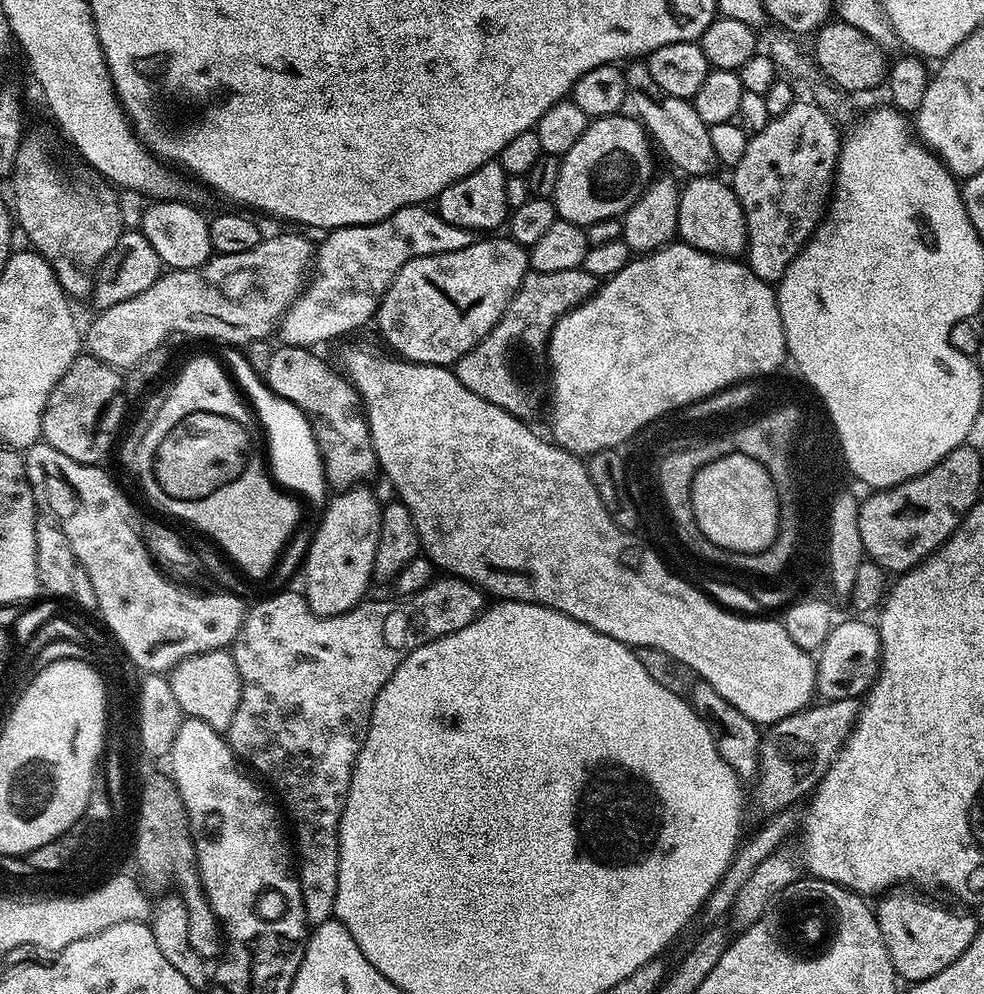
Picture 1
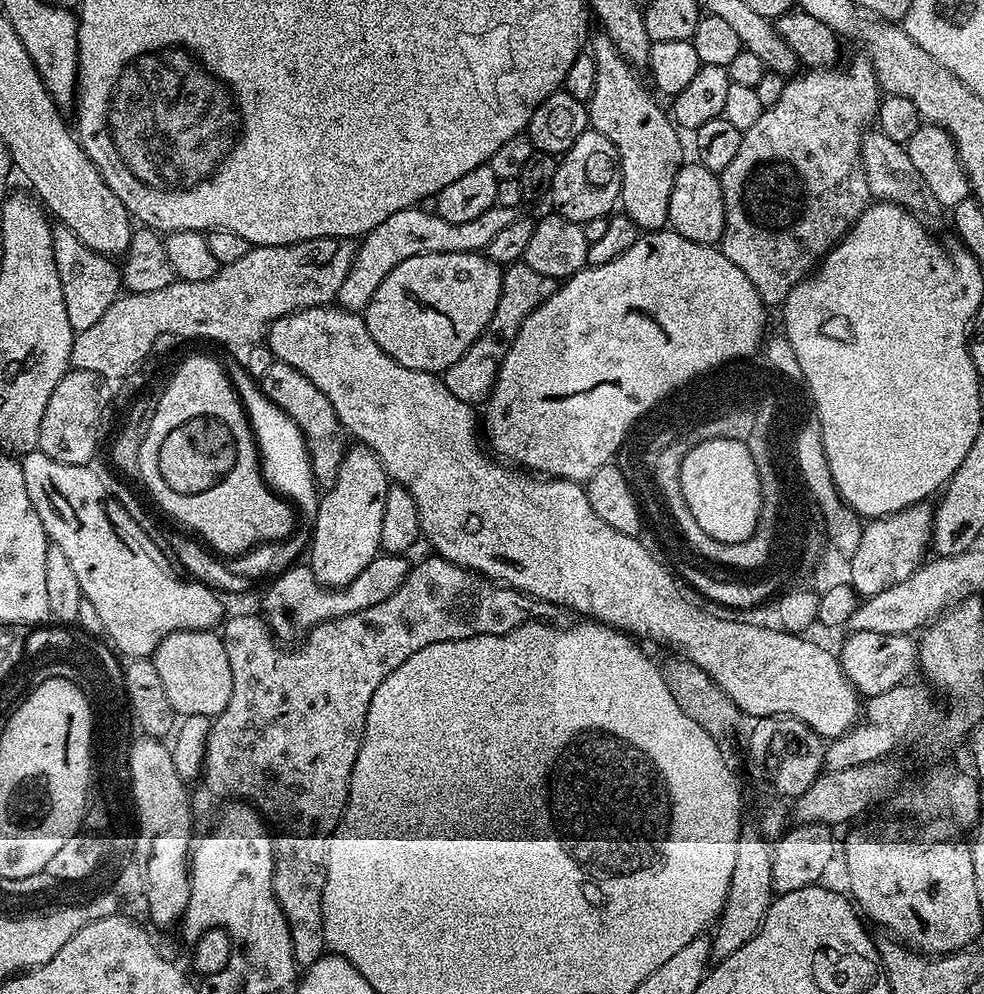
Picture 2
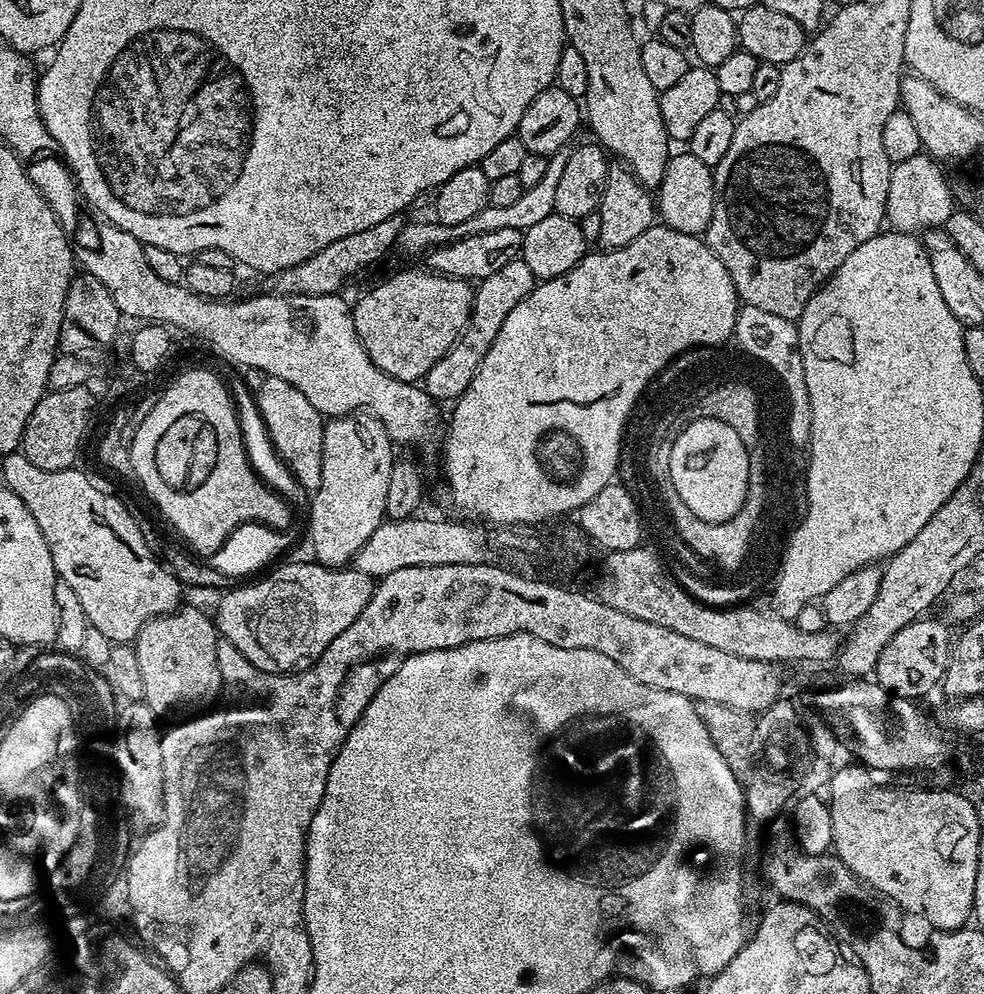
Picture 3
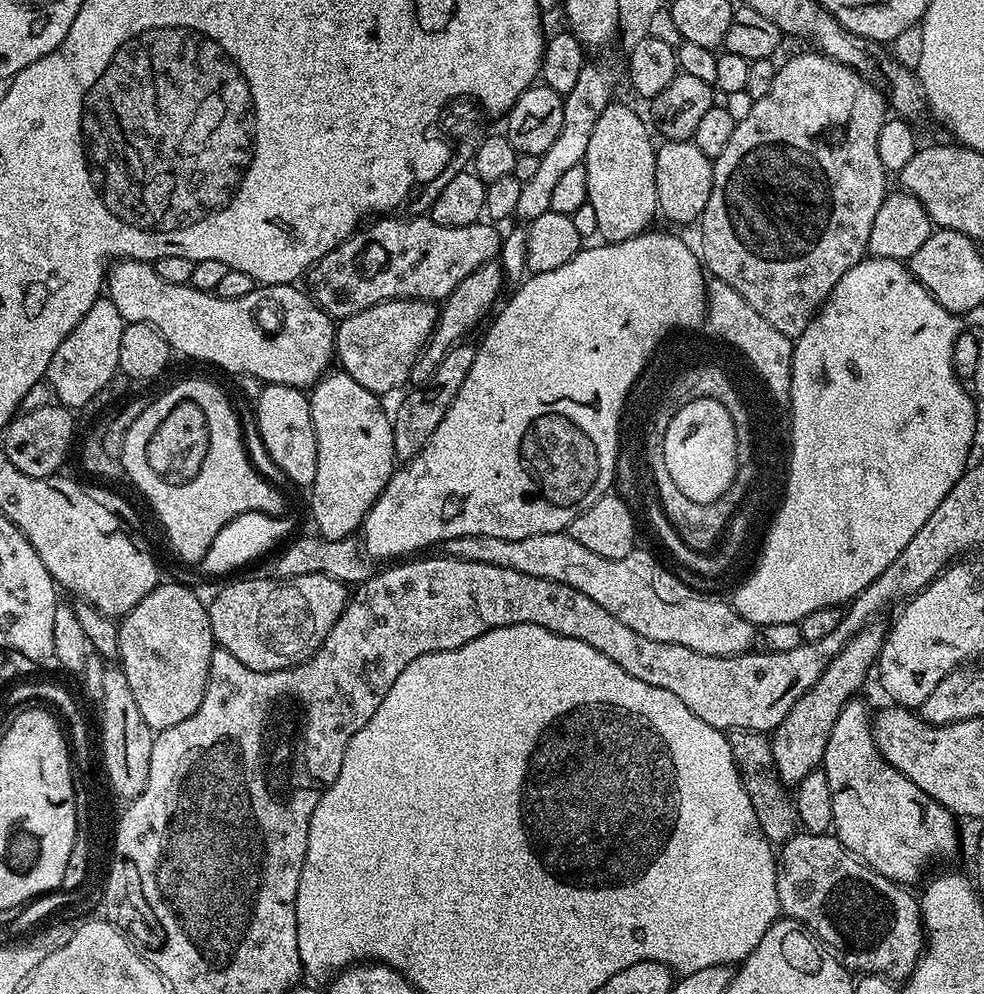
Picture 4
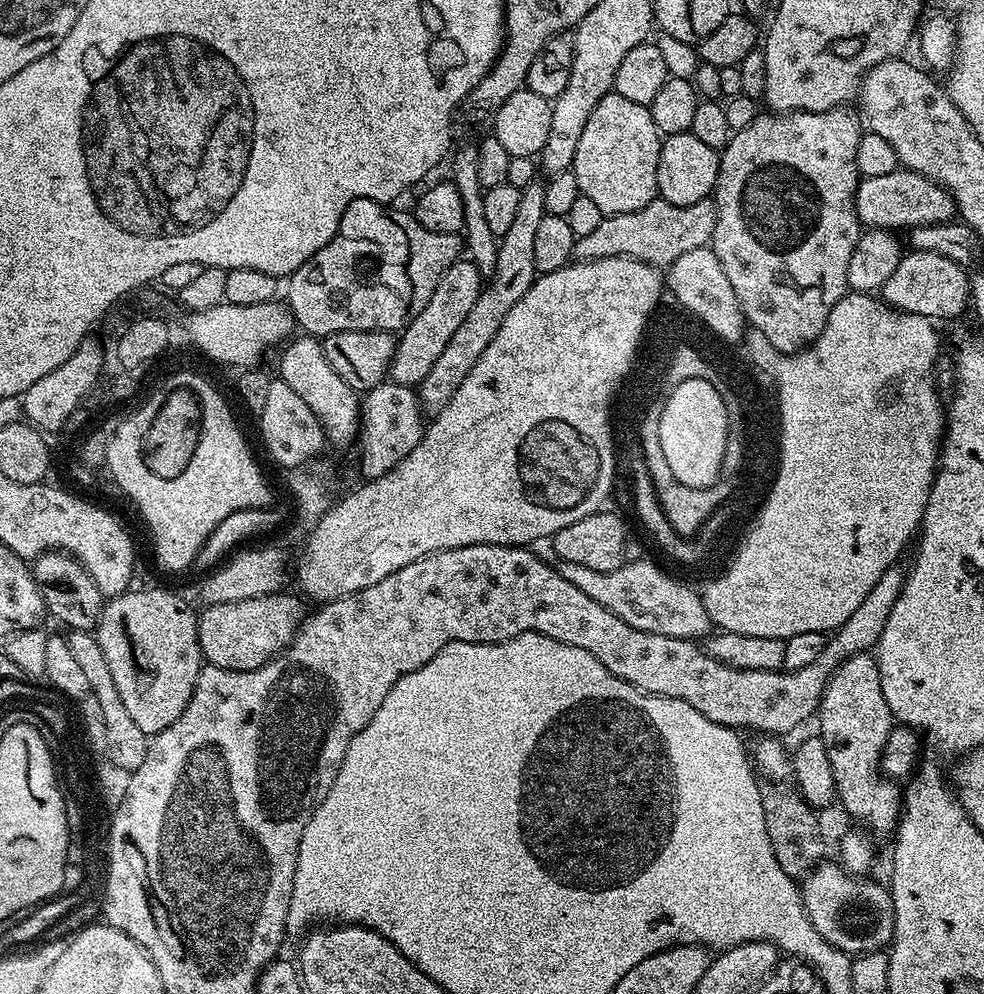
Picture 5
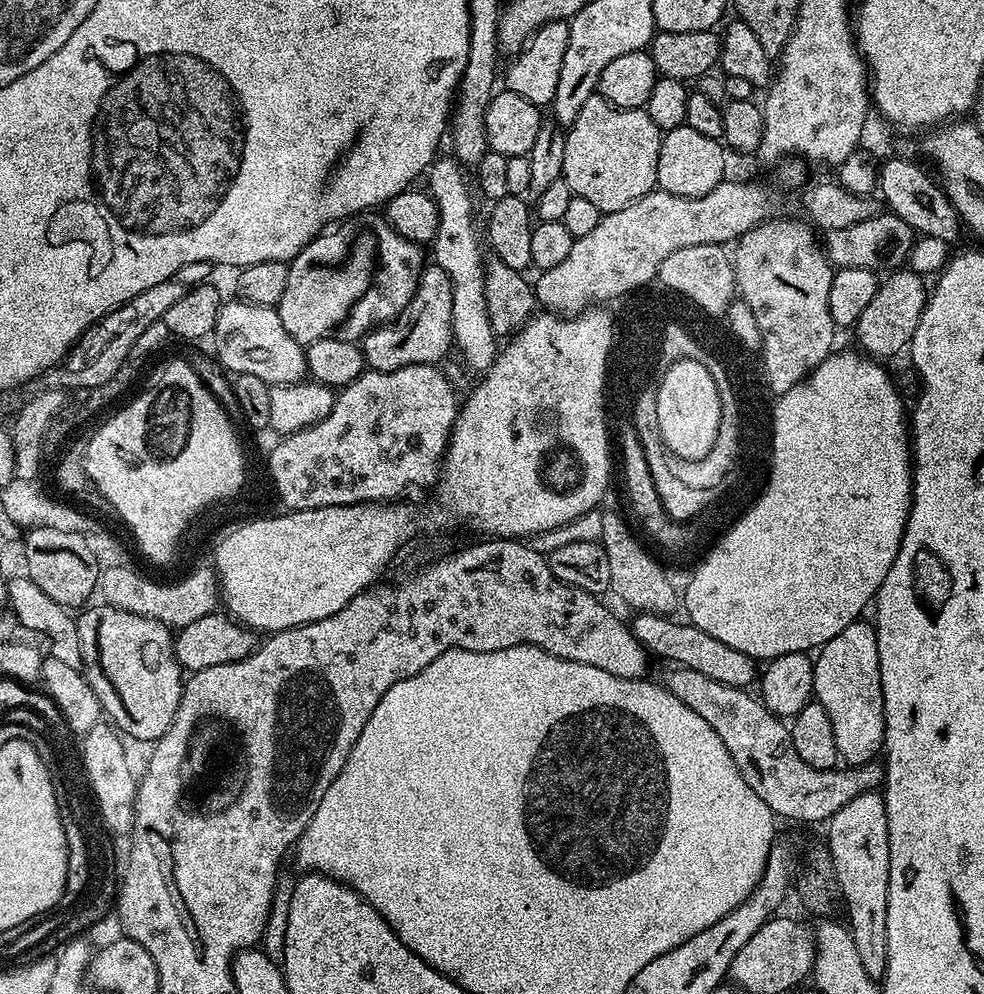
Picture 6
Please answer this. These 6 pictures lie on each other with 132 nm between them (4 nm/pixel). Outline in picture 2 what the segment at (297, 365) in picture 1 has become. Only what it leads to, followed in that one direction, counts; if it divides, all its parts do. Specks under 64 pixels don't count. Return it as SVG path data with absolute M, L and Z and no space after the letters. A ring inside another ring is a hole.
M279 362L272 363L270 370L258 378L258 383L266 398L280 407L300 427L301 434L307 440L309 462L317 489L332 488L334 478L338 478L338 466L344 457L346 444L340 441L340 419L338 414L334 414L334 406L330 406L330 398L326 398L326 394L322 394L322 390L318 390L318 386L314 386L306 374L294 370L294 366Z

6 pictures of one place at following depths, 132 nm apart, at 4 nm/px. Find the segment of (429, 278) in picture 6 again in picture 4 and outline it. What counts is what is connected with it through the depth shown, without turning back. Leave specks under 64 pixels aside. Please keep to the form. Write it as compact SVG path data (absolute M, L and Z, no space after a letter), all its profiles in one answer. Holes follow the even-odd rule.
M496 260L478 266L478 270L474 270L474 274L466 274L466 278L462 278L462 282L458 282L458 286L454 286L451 294L439 305L436 329L432 331L432 337L420 351L420 357L414 362L410 377L413 385L425 384L430 378L430 374L434 374L434 370L438 370L438 364L442 362L442 358L446 358L446 354L450 354L452 347L461 343L465 338L471 337L468 335L480 323L483 325L489 319L490 313L497 307L498 301L501 299L500 291L504 287L506 287L504 272Z

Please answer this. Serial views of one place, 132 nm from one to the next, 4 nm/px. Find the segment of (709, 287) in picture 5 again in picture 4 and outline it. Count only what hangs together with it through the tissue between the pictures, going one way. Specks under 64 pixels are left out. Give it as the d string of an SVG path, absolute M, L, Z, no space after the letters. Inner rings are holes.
M712 278L712 324L728 337L728 340L744 348L744 352L752 357L753 364L756 364L759 372L764 373L764 377L767 377L766 382L772 384L772 389L775 389L779 397L784 399L791 397L793 341L786 334L782 334L782 330L774 330L774 326L770 326L770 322L766 322L766 318L762 318L762 314L758 314L758 310L754 310L754 306L747 304L729 284L715 278Z

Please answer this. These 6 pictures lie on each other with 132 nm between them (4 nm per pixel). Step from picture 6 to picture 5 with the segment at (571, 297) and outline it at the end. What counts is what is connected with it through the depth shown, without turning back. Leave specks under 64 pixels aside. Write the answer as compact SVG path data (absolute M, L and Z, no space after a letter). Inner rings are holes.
M657 198L642 206L642 210L605 216L602 226L577 239L574 256L577 261L632 256L647 264L670 266L690 250L709 247L715 225L716 206L711 199L694 202L694 206L674 206Z

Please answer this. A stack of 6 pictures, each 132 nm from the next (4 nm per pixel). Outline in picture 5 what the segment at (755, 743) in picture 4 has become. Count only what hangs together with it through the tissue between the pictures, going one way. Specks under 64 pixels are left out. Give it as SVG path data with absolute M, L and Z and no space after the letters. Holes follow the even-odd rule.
M780 782L761 783L762 814L766 818L766 834L770 834L770 846L774 846L774 858L778 858L778 866L786 870L786 874L793 878L803 878L825 859L824 856L824 832L820 829L820 820L817 809L811 808L807 802L799 796L797 791Z

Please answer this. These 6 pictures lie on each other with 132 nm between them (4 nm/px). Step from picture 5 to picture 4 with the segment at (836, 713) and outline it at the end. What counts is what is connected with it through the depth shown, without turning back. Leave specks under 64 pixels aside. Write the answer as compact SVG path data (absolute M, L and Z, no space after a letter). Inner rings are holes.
M860 698L849 700L848 705L838 714L838 722L834 722L834 730L830 730L830 738L826 742L826 754L822 771L832 787L834 802L834 818L832 828L837 840L844 843L848 851L860 857L868 867L882 874L887 880L894 880L901 886L912 886L924 872L924 867L935 856L952 856L960 848L960 836L956 833L957 817L949 808L944 808L930 794L926 794L910 778L906 778L878 750L872 737L873 717L868 716L868 708Z

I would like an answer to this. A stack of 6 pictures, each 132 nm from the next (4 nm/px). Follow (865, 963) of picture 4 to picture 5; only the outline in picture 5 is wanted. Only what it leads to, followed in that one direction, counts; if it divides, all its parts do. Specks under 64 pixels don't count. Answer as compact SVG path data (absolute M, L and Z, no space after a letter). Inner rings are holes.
M821 862L803 877L804 909L814 928L832 946L849 954L887 949L894 934L894 902L891 891L876 880L853 876L839 863Z

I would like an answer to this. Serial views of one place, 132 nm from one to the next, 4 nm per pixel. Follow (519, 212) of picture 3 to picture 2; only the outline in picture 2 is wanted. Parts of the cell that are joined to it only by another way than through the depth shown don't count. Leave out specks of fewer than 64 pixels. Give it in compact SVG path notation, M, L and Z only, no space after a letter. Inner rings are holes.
M497 204L486 214L478 214L478 218L471 222L446 222L434 210L428 212L424 206L398 210L386 218L367 236L359 241L356 256L342 282L338 295L339 307L346 312L363 313L367 308L370 298L374 298L374 290L382 286L382 278L394 270L406 258L414 258L418 254L434 254L435 252L484 252L488 243L495 238L509 222L514 222L518 215L517 209L498 206Z

